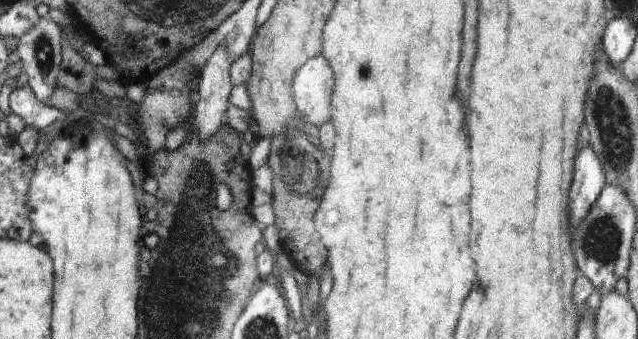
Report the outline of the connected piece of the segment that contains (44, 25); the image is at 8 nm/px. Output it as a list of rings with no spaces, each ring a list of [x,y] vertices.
[[[43,16],[40,21],[21,37],[17,38],[16,53],[22,61],[23,72],[28,75],[28,85],[34,95],[42,102],[50,101],[56,89],[60,62],[62,61],[62,31],[57,23],[48,16]]]

